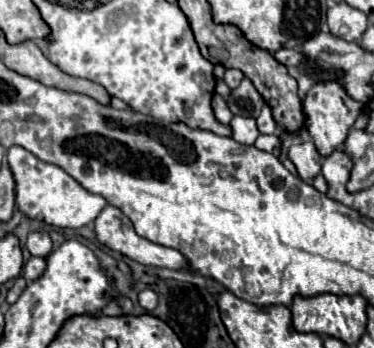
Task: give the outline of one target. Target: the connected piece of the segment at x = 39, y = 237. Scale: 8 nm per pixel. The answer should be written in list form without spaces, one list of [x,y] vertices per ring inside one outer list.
[[[31,232],[25,242],[31,256],[47,256],[51,252],[51,238],[47,232]]]

